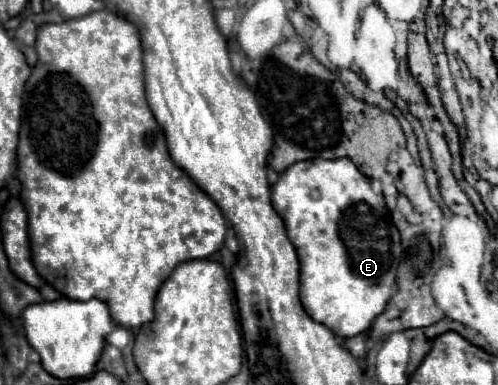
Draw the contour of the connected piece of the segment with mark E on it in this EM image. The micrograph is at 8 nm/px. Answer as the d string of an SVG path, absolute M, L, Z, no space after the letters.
M324 158L304 160L304 162L296 162L294 166L286 168L286 170L280 174L280 180L272 186L272 204L274 204L274 210L280 214L280 218L284 220L288 238L290 238L290 242L294 244L294 248L296 248L296 252L298 252L298 260L300 260L300 300L302 300L304 310L306 310L316 322L328 326L334 334L338 334L338 336L342 336L342 338L352 338L352 336L356 336L356 334L368 330L370 324L372 324L372 320L374 320L378 314L382 314L382 310L386 308L388 300L392 298L392 292L394 292L394 286L396 286L396 268L398 268L398 262L400 262L400 256L402 256L402 246L400 246L398 230L392 226L390 214L386 212L386 204L384 204L384 200L372 190L370 180L352 164L350 158L338 158L338 160L324 160Z

